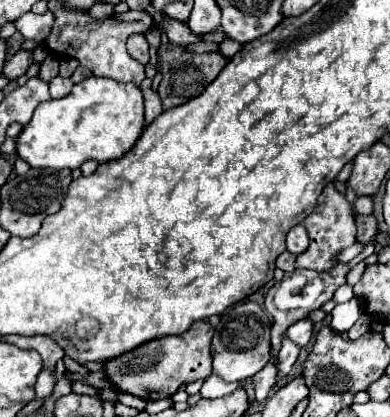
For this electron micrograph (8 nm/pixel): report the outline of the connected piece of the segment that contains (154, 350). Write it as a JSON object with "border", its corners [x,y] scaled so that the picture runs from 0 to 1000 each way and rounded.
{"border":[[[497,775],[477,799],[467,803],[436,803],[415,813],[379,818],[374,827],[359,827],[354,837],[318,847],[313,856],[297,856],[297,866],[272,866],[267,890],[277,909],[297,923],[297,933],[364,952],[369,962],[405,962],[405,957],[436,957],[462,923],[492,918],[503,909],[528,909],[538,885],[538,818],[544,818],[549,789],[528,775]]]}

